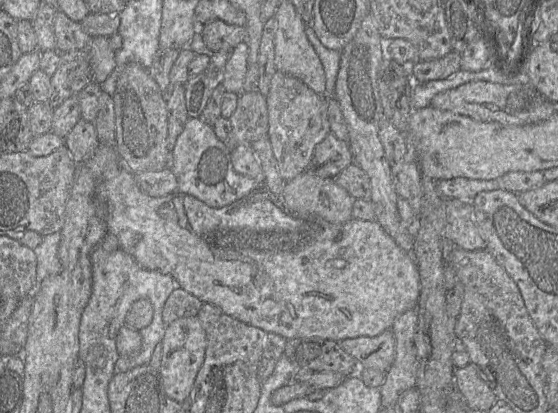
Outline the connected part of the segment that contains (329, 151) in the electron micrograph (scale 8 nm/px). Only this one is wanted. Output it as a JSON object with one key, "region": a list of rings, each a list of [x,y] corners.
{"region":[[[332,132],[319,143],[307,170],[321,178],[335,178],[353,163],[349,144]]]}

